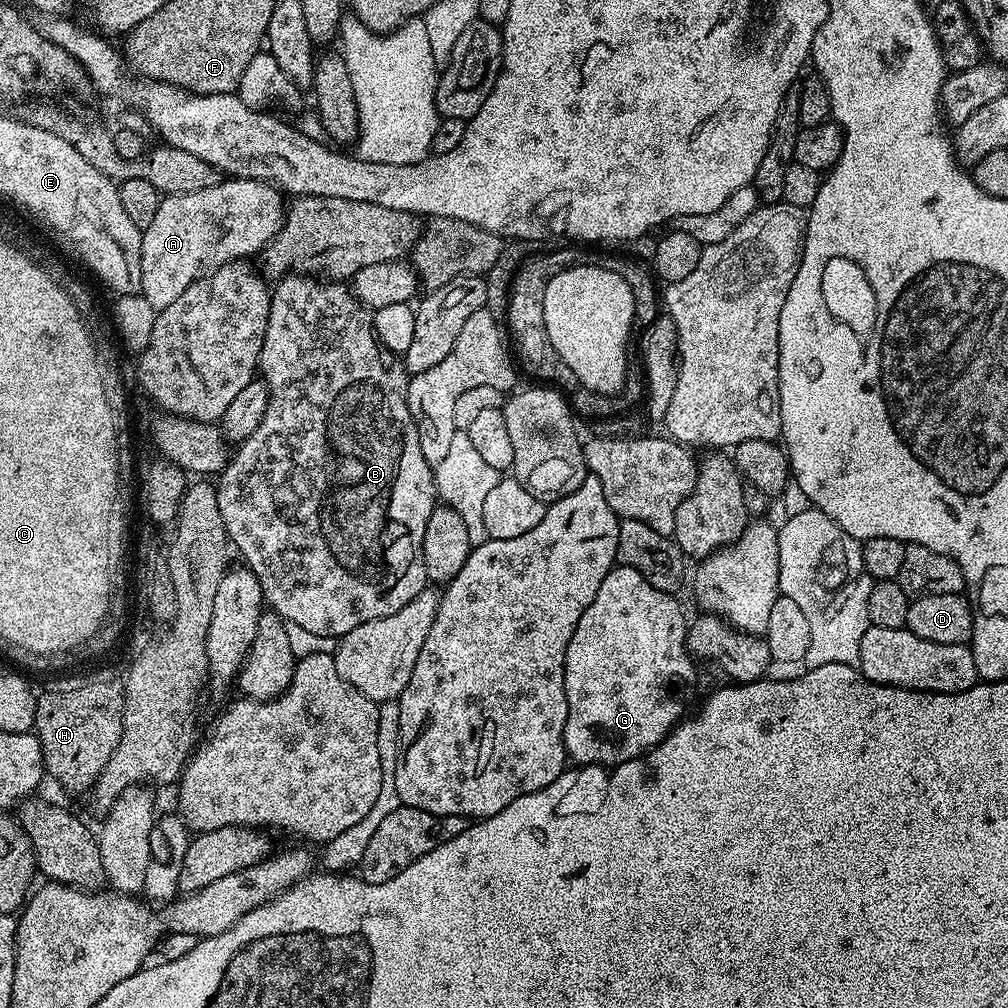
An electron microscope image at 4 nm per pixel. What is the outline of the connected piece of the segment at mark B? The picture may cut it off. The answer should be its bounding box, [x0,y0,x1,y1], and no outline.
[216,274,438,638]

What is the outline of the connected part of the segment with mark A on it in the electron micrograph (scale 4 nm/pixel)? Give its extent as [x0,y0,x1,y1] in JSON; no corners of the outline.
[139,178,286,309]

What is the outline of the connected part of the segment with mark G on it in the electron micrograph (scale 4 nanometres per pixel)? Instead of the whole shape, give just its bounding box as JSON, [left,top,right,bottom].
[563,566,696,767]

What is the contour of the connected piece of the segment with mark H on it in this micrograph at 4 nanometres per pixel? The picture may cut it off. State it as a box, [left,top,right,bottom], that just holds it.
[35,666,124,792]

